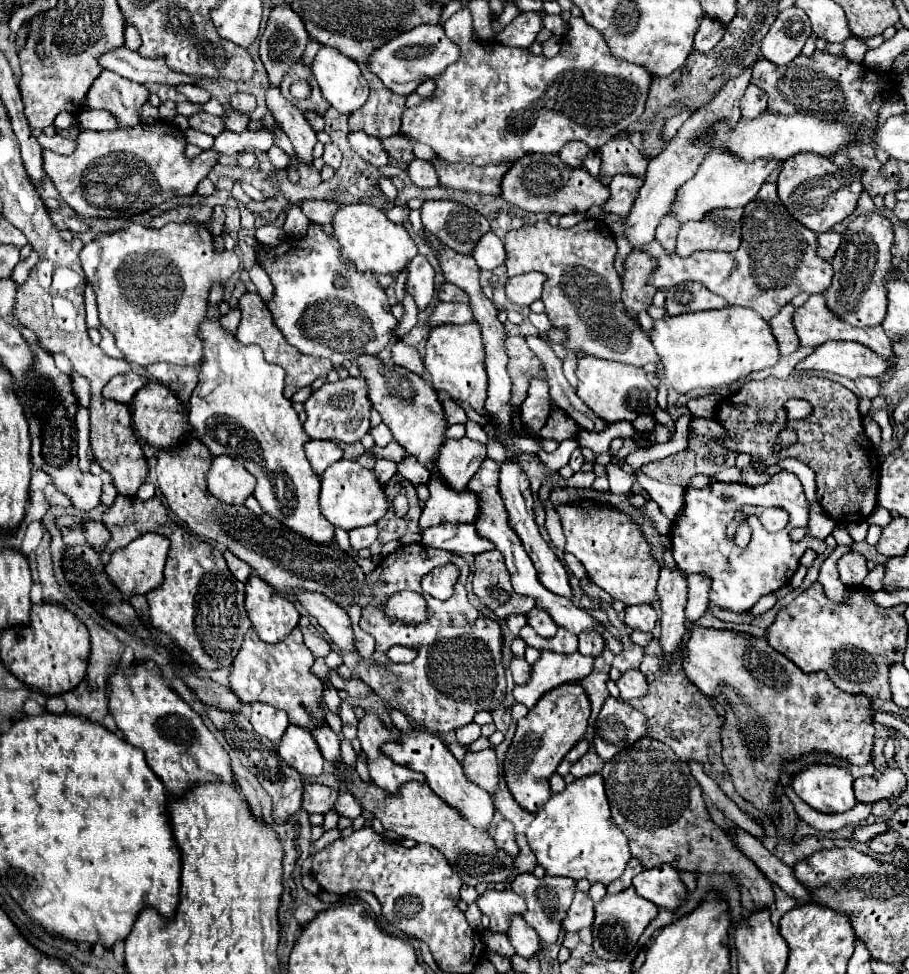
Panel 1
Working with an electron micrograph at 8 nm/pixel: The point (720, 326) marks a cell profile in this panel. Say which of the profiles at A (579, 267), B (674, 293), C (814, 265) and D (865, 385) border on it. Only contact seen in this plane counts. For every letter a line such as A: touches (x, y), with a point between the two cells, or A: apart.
A: touches (654, 348)
B: touches (696, 311)
C: touches (751, 309)
D: apart

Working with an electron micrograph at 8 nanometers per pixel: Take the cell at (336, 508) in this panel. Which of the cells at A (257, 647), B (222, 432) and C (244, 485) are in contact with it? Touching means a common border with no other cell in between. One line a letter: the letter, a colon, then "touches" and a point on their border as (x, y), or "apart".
A: apart
B: touches (320, 505)
C: apart

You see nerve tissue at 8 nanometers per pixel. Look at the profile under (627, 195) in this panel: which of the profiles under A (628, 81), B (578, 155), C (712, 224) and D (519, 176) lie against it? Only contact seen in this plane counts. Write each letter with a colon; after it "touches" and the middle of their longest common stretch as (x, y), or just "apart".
A: apart
B: apart
C: apart
D: touches (608, 195)

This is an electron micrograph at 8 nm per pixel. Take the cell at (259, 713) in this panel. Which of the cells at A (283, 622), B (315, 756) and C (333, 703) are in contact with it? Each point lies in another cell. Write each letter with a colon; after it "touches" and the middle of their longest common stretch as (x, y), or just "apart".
A: apart
B: touches (284, 732)
C: apart

